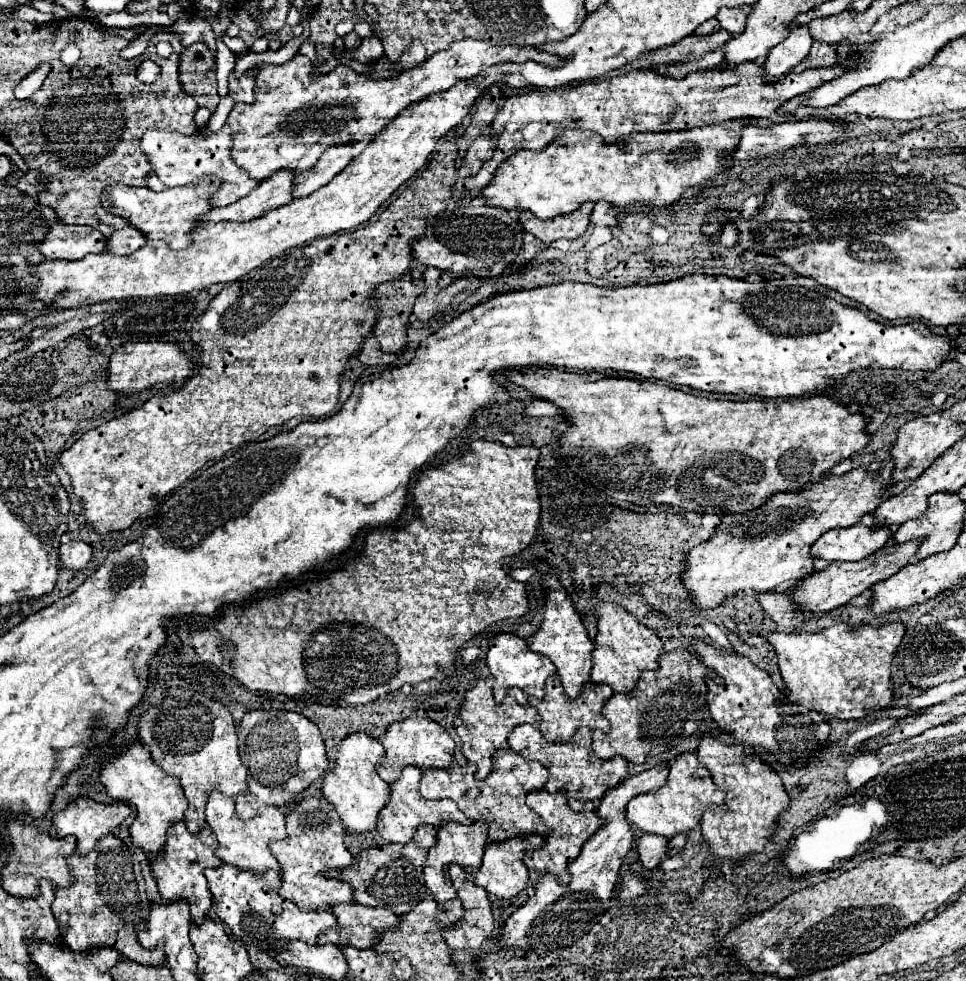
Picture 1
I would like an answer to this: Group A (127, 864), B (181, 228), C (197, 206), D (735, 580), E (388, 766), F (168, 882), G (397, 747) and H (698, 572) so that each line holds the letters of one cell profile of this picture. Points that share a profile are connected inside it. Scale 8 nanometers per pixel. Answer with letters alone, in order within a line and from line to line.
A
B C
D H
E G
F

